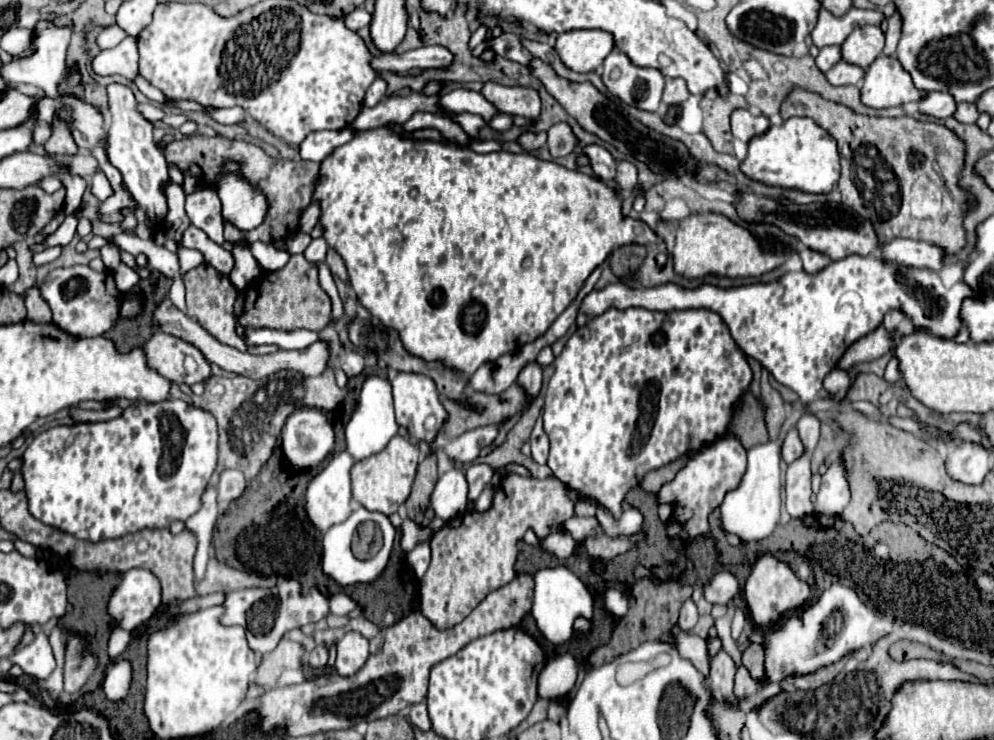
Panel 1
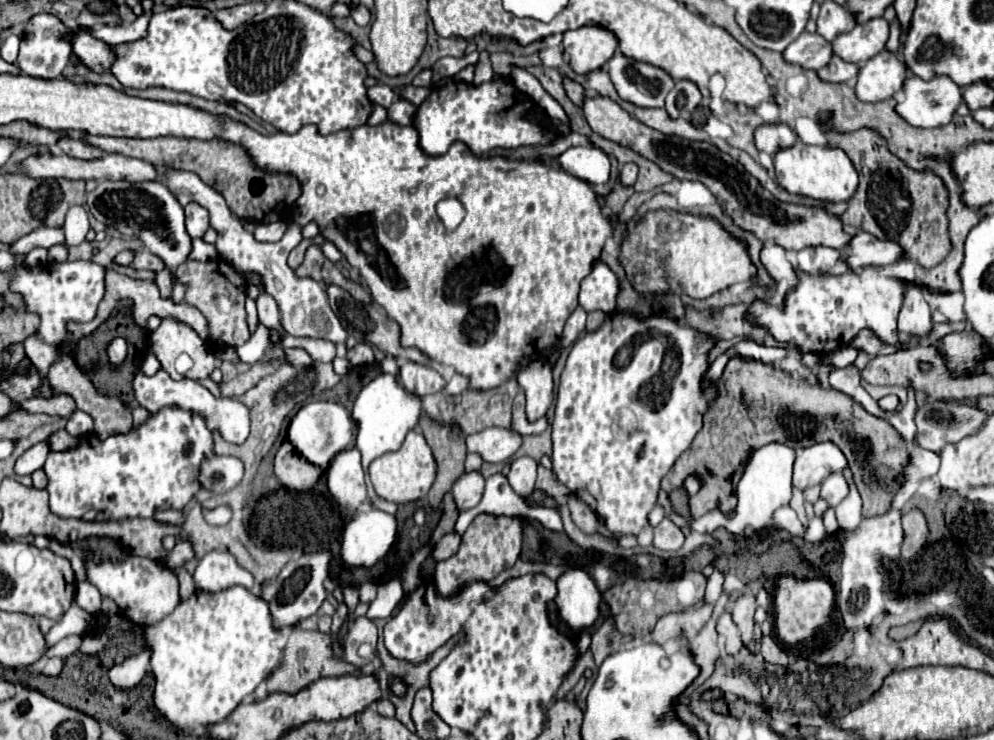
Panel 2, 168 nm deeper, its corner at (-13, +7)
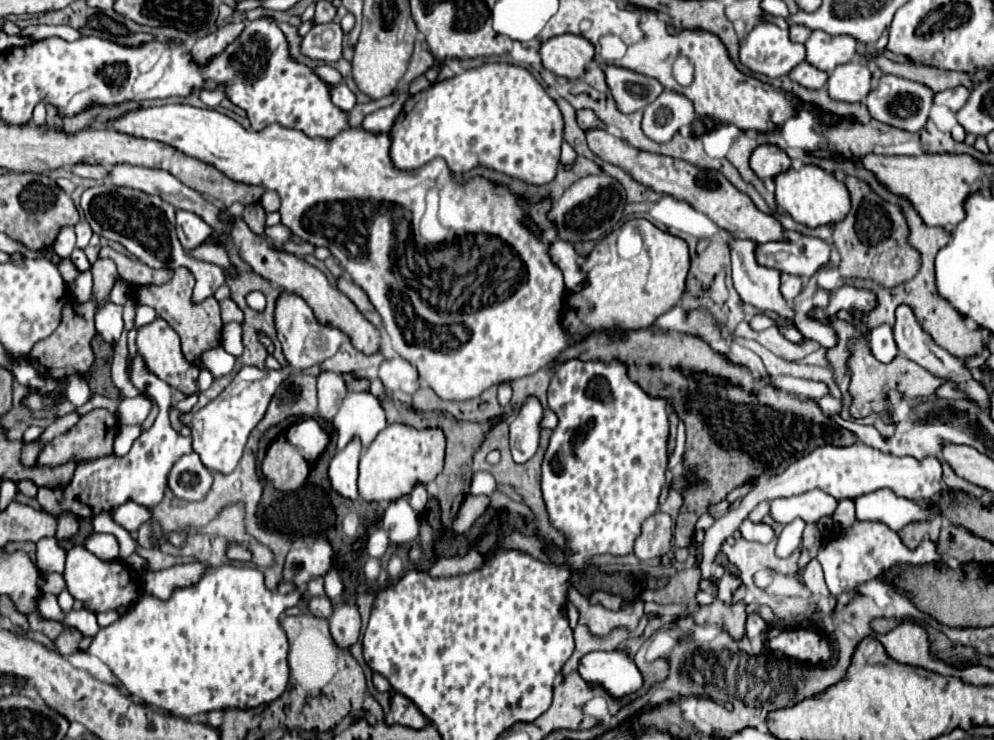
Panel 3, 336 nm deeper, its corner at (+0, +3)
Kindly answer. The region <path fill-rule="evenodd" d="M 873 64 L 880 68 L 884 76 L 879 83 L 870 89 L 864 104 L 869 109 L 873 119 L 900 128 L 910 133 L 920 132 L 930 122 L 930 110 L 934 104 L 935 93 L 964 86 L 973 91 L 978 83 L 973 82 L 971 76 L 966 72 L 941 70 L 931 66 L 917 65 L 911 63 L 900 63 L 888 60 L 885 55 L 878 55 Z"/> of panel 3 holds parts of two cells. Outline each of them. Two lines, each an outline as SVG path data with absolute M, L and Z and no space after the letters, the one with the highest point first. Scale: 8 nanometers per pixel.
M882 54L873 60L873 64L880 68L884 75L893 74L905 79L914 80L920 84L925 84L925 87L931 88L931 91L934 93L959 86L964 86L964 88L973 91L978 85L978 83L973 82L971 76L966 74L966 72L941 70L940 68L908 62L900 63L888 60L888 57Z
M887 74L879 80L878 84L873 85L868 96L866 96L866 100L864 100L864 104L869 109L870 116L878 122L900 128L903 131L916 133L920 132L930 122L929 111L934 104L934 97L935 93L931 91L931 88L925 87L925 84Z

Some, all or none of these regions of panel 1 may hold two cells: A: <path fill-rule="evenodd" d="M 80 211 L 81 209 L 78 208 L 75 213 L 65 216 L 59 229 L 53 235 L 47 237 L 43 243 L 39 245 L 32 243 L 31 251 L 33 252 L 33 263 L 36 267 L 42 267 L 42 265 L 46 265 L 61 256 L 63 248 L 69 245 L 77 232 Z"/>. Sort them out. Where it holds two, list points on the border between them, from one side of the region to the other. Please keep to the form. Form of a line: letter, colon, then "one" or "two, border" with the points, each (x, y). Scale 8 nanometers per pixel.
A: two, border (62, 248), (55, 244), (33, 253)

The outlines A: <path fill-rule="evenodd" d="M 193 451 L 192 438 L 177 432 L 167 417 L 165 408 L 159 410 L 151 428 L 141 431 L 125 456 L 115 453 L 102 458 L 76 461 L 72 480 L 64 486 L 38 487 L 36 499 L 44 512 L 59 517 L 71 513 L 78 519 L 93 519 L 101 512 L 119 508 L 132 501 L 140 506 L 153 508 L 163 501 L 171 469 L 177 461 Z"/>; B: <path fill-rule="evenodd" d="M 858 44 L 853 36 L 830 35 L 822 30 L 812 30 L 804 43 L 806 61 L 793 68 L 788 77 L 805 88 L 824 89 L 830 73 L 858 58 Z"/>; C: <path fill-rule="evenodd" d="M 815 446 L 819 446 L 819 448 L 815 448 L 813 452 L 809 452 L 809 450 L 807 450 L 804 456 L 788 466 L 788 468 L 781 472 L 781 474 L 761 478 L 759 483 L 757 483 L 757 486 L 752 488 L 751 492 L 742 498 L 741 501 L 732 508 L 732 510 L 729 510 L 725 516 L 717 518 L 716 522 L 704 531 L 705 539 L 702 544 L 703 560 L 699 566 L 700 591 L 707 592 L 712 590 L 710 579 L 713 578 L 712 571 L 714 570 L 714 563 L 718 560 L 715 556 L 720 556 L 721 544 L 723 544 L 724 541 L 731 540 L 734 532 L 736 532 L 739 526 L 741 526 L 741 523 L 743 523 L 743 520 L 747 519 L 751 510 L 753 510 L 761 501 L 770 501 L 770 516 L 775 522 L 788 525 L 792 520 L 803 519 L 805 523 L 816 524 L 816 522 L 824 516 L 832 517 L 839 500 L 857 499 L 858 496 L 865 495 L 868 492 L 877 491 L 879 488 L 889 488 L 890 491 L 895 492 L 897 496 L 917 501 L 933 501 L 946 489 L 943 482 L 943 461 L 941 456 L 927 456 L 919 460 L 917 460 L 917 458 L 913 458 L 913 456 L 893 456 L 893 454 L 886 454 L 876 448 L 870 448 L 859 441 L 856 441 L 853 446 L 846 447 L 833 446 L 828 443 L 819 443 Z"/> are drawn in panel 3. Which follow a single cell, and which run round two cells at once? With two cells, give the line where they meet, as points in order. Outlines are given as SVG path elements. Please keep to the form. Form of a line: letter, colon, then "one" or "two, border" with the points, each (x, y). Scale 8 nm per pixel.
A: one
B: two, border (805, 61), (817, 67), (829, 74)
C: two, border (769, 500), (777, 496), (798, 494), (816, 488), (826, 491), (838, 500)

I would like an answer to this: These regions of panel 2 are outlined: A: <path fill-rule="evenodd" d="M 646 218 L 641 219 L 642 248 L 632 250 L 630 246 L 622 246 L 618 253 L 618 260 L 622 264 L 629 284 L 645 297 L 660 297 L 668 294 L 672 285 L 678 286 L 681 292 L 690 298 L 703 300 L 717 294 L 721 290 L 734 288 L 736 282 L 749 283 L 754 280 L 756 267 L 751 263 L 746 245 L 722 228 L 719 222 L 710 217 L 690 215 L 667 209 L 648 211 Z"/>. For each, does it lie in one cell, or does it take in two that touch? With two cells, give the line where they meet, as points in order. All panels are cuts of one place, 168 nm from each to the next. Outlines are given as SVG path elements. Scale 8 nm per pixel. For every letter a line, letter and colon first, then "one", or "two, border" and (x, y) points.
A: one

